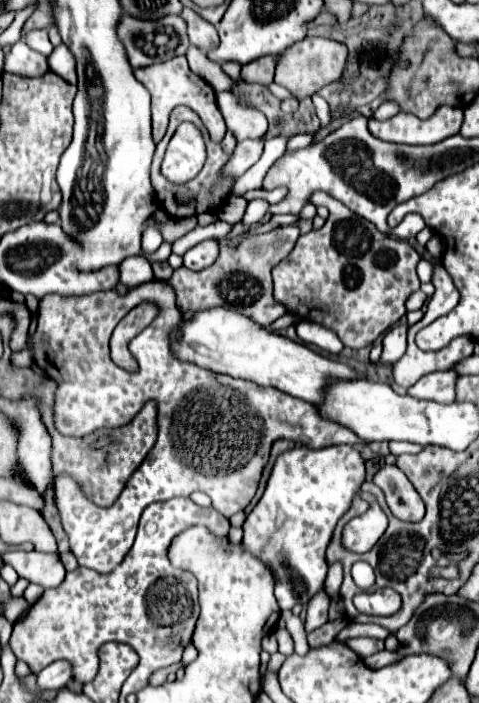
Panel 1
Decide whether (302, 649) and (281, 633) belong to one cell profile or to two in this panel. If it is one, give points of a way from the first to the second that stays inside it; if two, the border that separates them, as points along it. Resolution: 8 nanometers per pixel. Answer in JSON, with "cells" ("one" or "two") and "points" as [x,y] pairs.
{"cells":"two","points":[[288,631],[291,633],[291,638],[294,642],[294,652]]}

